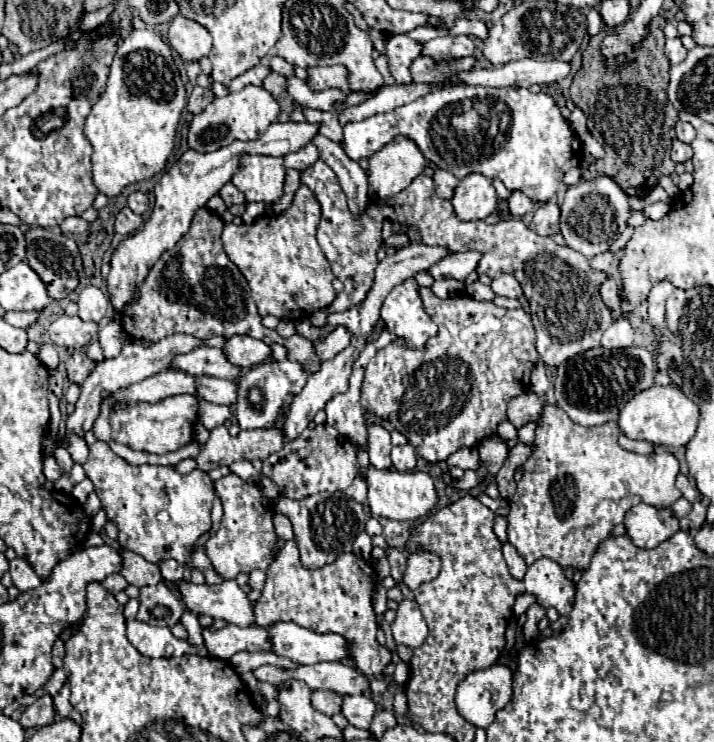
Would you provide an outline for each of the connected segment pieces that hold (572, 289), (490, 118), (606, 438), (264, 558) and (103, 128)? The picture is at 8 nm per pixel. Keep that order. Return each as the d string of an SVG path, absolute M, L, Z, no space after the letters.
M318 159L314 165L310 165L308 169L302 171L302 183L306 187L310 187L316 195L316 199L320 201L322 219L320 219L320 225L318 225L318 243L320 243L326 259L330 261L332 273L344 283L344 291L336 295L336 299L330 307L326 307L328 313L344 313L344 311L360 305L366 299L366 295L368 295L368 291L372 289L372 283L374 283L378 249L384 245L384 241L390 235L404 233L404 225L406 225L406 227L416 227L418 229L424 245L446 247L450 253L480 251L482 257L476 265L478 275L488 275L490 279L494 279L502 271L506 271L506 273L512 273L518 279L518 283L524 289L524 295L530 303L530 315L532 315L534 329L536 329L536 351L538 351L540 359L544 361L544 365L558 367L578 353L600 347L602 333L614 323L612 311L608 307L604 307L604 303L600 299L600 293L598 293L600 283L606 279L606 273L598 273L598 271L590 269L588 259L584 255L580 255L578 251L572 251L570 247L556 245L550 237L540 237L538 233L528 229L520 219L498 221L496 225L488 225L484 221L460 221L460 219L456 219L456 215L452 211L452 203L434 193L432 177L428 177L424 173L418 175L410 183L410 187L396 193L394 197L378 199L376 205L374 205L374 201L370 201L368 207L364 209L364 213L358 213L358 215L350 213L348 203L346 203L346 195L344 195L340 183L338 183L334 171L322 159Z
M446 87L432 95L420 97L404 107L396 107L396 111L374 115L372 119L364 119L360 123L348 123L344 127L342 149L352 161L370 159L376 151L380 151L386 143L390 143L396 135L410 137L424 157L432 161L436 167L450 171L456 177L466 177L470 173L482 173L488 179L498 180L504 177L517 180L536 191L535 203L546 203L556 193L567 190L563 182L565 172L571 167L574 157L574 146L578 145L578 136L574 135L570 123L562 117L554 99L546 93L530 93L528 89L518 87Z
M542 403L536 437L532 441L532 455L522 465L522 471L524 475L518 481L518 491L509 500L506 520L508 541L516 547L528 567L538 559L548 557L562 569L572 567L584 571L600 541L604 541L618 523L622 523L632 505L648 503L654 507L672 507L682 497L674 485L680 467L672 453L664 451L646 457L626 451L618 445L618 425L614 421L598 427L582 427L574 423L564 409L550 403Z
M234 473L216 481L214 487L224 505L224 517L220 529L206 541L204 547L216 573L224 579L236 579L238 573L250 573L254 569L266 571L276 555L274 545L278 541L272 527L272 501L262 493L256 483L246 483Z
M134 29L118 47L106 91L84 123L92 145L92 179L100 193L116 197L124 187L164 171L174 149L174 135L184 109L184 85L168 43L150 29Z

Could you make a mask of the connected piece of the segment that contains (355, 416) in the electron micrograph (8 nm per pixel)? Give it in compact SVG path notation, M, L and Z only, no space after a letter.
M382 331L374 343L368 343L364 347L364 351L360 353L360 357L354 361L354 371L352 371L348 393L334 395L324 407L324 411L328 415L326 425L334 425L334 429L340 435L348 437L352 443L358 443L362 447L366 447L366 443L364 443L364 409L360 405L360 387L362 387L362 379L364 379L364 369L366 369L366 363L372 359L372 355L376 355L376 351L386 347L390 341L392 341L392 333Z

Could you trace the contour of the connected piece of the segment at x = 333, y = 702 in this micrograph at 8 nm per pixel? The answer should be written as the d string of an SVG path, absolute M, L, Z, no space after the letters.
M314 691L312 693L312 707L324 715L340 713L340 703L342 703L342 697L336 695L334 691Z

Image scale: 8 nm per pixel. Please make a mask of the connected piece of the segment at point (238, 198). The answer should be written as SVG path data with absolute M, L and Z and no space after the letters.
M226 183L226 185L218 191L218 195L224 199L226 207L232 207L232 205L236 205L236 203L246 203L246 201L244 201L244 195L240 195L240 191L236 191L236 187L232 187L232 183Z

